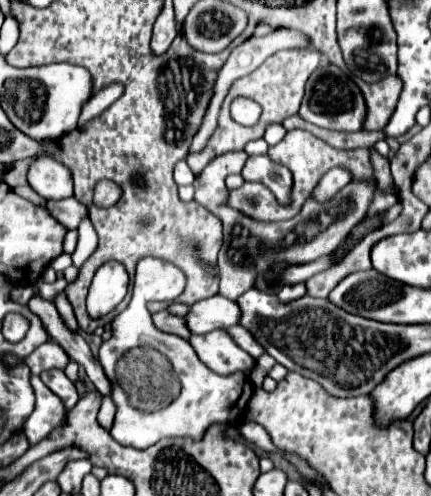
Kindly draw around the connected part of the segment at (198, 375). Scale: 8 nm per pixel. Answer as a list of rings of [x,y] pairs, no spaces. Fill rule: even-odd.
[[[143,258],[137,264],[137,276],[133,282],[133,298],[129,306],[111,322],[111,330],[113,336],[101,344],[99,348],[99,362],[107,374],[107,378],[111,380],[113,386],[113,400],[117,404],[117,414],[115,414],[115,422],[113,428],[109,430],[111,436],[121,444],[121,446],[131,446],[131,448],[149,448],[155,442],[159,442],[161,438],[171,438],[171,436],[189,436],[193,440],[201,438],[201,434],[205,432],[207,426],[221,422],[221,424],[237,424],[243,418],[247,400],[253,392],[251,380],[245,374],[229,374],[229,376],[219,376],[213,374],[195,354],[195,350],[191,348],[191,344],[179,336],[161,332],[153,320],[147,308],[147,303],[151,301],[171,302],[175,300],[183,288],[185,288],[185,276],[183,272],[159,258]],[[121,320],[125,320],[125,324],[121,324]],[[121,330],[123,336],[117,336]],[[137,346],[151,346],[155,350],[159,350],[163,356],[169,358],[171,366],[173,366],[173,374],[177,374],[181,390],[175,398],[169,398],[169,402],[161,402],[159,406],[145,406],[141,404],[135,406],[129,398],[129,394],[117,386],[117,376],[115,376],[115,366],[121,360],[121,356]]]

